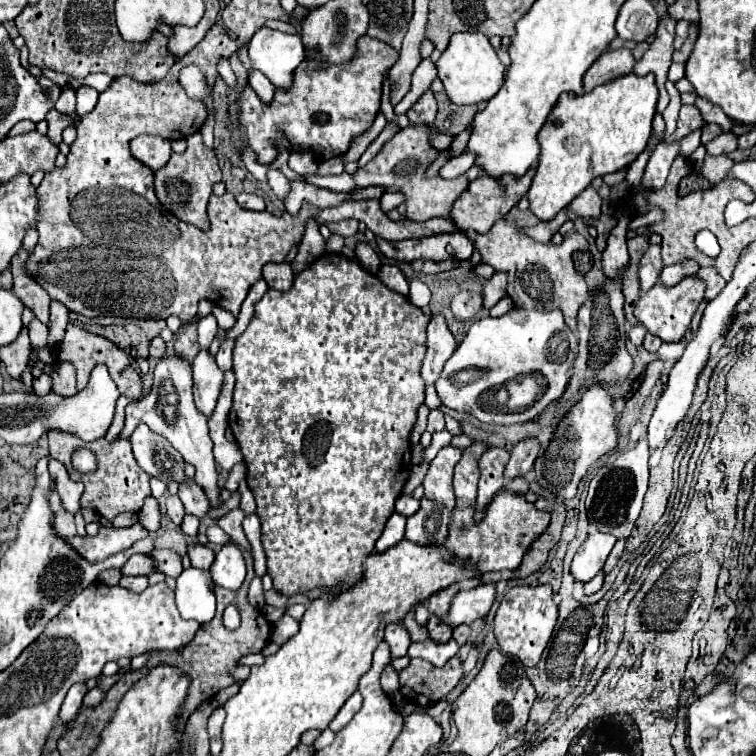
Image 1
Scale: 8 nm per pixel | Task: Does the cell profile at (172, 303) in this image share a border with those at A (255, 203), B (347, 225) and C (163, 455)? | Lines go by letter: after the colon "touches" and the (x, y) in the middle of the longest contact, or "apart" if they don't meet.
A: touches (246, 208)
B: touches (343, 218)
C: apart

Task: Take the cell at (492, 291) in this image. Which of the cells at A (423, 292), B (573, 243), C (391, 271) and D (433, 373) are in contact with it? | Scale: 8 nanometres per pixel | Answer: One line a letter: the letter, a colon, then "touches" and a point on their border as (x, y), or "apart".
A: apart
B: touches (507, 279)
C: apart
D: apart

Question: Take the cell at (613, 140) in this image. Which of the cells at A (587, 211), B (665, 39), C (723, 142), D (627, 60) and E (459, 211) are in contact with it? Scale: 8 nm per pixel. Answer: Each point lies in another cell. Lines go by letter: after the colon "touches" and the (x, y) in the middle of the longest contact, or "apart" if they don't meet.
A: touches (578, 195)
B: touches (655, 84)
C: apart
D: touches (609, 81)
E: touches (532, 179)

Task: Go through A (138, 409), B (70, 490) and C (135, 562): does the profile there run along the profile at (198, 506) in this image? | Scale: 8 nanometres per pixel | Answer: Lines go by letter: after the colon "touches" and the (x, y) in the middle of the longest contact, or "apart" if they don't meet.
A: touches (204, 493)
B: apart
C: apart

